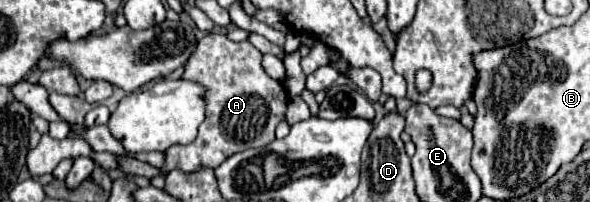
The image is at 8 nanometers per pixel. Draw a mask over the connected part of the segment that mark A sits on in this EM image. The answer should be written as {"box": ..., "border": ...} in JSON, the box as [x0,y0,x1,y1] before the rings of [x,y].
{"box":[161,32,289,174],"border":[[[209,32],[197,42],[181,78],[197,82],[205,88],[203,100],[207,116],[191,144],[173,146],[165,152],[167,164],[161,168],[163,174],[169,172],[169,168],[179,168],[185,174],[197,172],[199,168],[215,168],[231,154],[247,148],[261,148],[275,140],[275,128],[281,120],[285,120],[289,98],[281,82],[267,78],[261,60],[263,54],[251,46],[249,40],[231,42],[221,32]]]}

